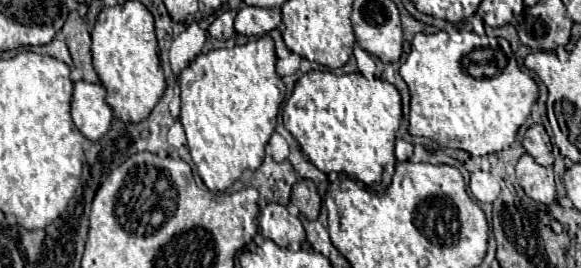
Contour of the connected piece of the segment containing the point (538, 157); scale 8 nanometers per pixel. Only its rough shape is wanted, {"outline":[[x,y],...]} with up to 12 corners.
{"outline":[[541,124],[527,130],[523,148],[541,166],[553,166],[551,140]]}

